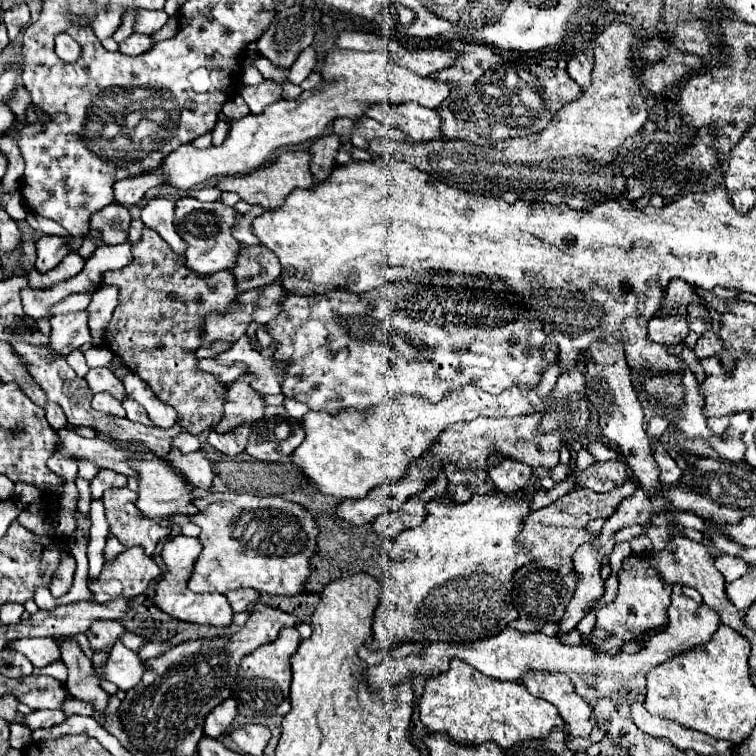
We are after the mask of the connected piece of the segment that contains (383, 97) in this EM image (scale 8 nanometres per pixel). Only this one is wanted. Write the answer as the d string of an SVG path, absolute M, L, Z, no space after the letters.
M332 50L322 66L324 82L308 92L302 92L296 100L280 100L260 116L248 114L240 120L230 120L230 136L220 146L210 146L206 150L196 148L192 142L186 142L174 154L168 154L156 170L144 174L156 174L164 180L164 184L174 186L180 192L190 192L200 184L206 184L224 176L240 176L258 170L268 162L272 152L282 146L302 144L306 140L316 140L322 136L328 124L336 118L358 120L364 116L368 106L388 102L418 102L426 108L438 108L450 94L448 82L440 82L436 78L422 78L408 68L398 66L386 52L352 52L352 50Z

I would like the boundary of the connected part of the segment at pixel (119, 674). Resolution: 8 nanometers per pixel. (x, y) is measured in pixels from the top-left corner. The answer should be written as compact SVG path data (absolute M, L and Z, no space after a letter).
M116 642L112 652L108 654L104 676L106 680L110 680L112 684L126 692L142 680L142 674L146 670L148 670L146 660L142 660L134 650L128 650L122 642Z

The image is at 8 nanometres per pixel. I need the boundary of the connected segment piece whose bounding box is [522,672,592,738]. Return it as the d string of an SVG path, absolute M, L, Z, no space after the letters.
M530 672L522 678L522 682L526 684L526 688L532 696L544 698L558 708L562 720L566 722L566 728L568 728L570 736L580 736L580 738L590 736L592 708L590 708L588 702L584 702L576 694L568 676Z

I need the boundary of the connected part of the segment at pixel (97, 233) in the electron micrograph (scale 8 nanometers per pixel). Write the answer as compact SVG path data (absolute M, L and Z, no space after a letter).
M108 204L90 218L90 236L106 244L122 244L128 240L130 212L122 204Z

